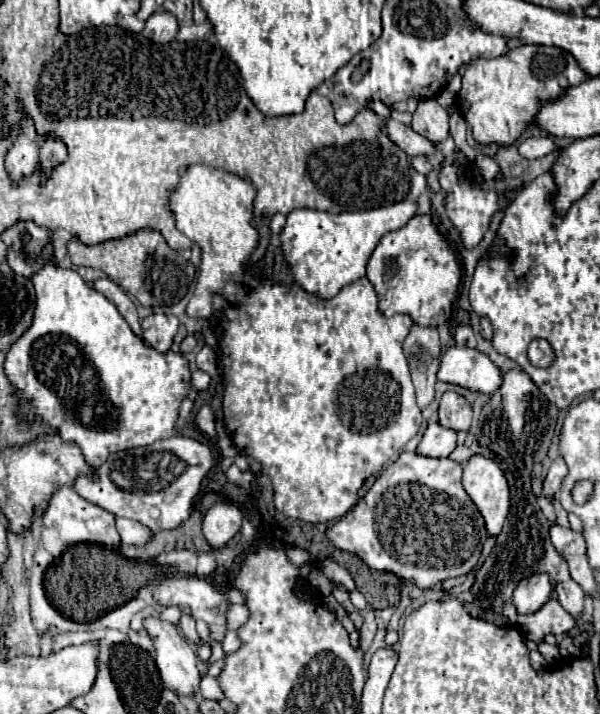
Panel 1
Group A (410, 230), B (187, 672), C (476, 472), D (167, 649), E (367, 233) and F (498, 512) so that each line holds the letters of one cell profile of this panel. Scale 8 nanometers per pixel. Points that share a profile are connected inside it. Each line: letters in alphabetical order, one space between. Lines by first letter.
A
B D
C F
E

